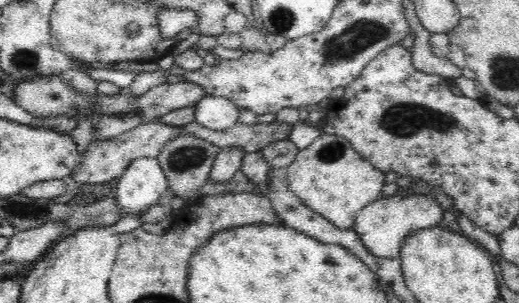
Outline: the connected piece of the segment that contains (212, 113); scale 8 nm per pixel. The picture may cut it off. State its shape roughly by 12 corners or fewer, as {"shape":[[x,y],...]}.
{"shape":[[206,95],[195,122],[214,131],[238,124],[230,99]]}

